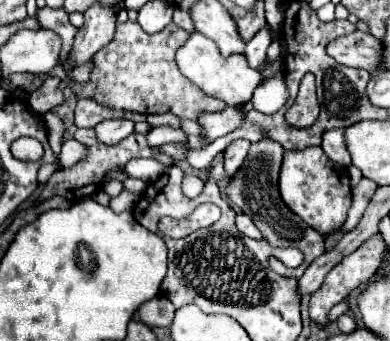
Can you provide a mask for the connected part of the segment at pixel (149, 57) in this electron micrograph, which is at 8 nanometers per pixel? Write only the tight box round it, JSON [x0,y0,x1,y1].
[74,23,224,119]

